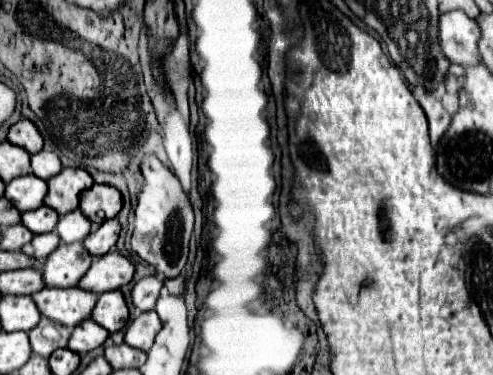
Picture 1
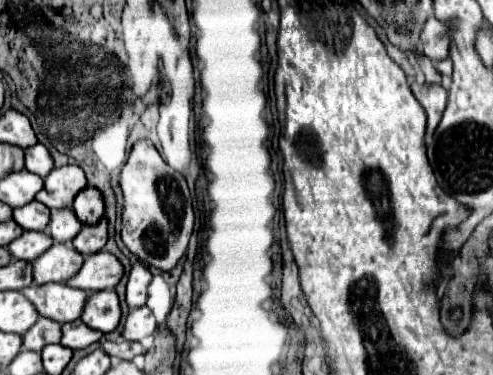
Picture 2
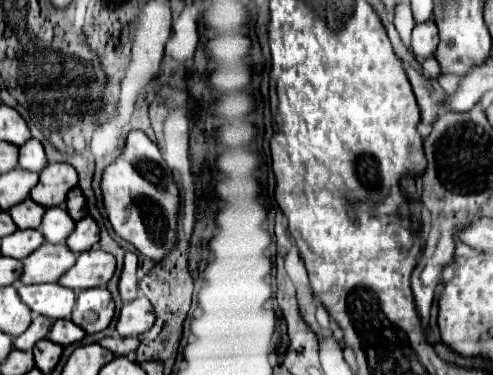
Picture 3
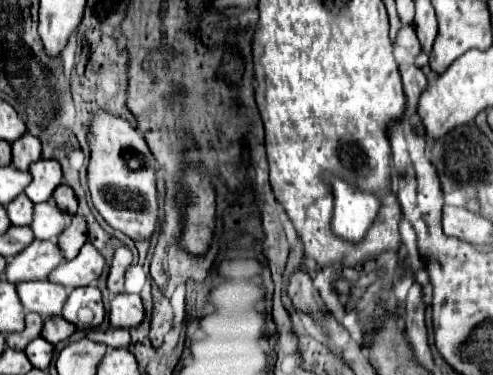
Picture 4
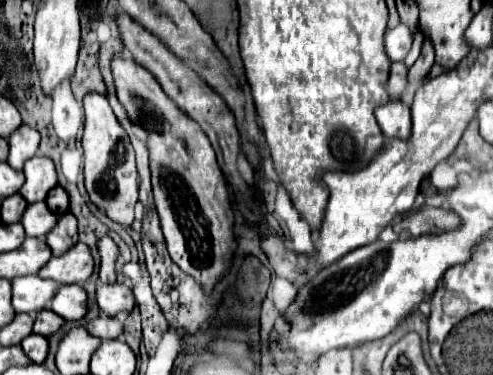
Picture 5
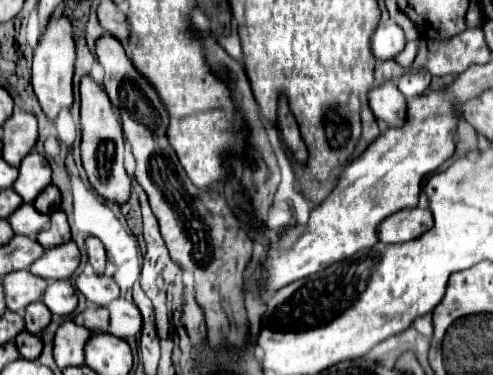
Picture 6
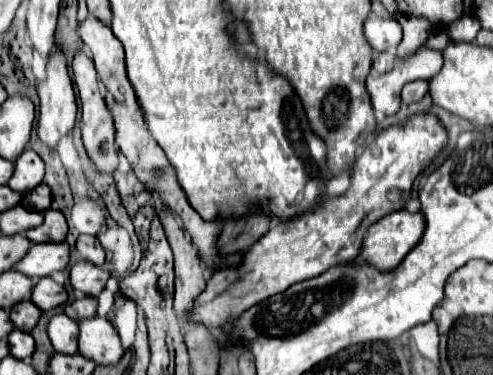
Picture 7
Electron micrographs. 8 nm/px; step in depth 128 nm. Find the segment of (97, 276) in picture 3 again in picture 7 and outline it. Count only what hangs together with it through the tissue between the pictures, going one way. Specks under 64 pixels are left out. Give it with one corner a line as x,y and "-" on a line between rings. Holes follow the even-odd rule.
66,242
30,244
26,256
14,264
14,270
30,278
42,278
52,274
54,270
64,270
68,258
70,258
70,248

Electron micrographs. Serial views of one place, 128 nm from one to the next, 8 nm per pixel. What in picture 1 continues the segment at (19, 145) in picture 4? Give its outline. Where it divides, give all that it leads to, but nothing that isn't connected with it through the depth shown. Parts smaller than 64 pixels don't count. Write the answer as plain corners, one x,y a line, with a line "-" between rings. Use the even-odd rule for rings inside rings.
40,150
40,152
32,154
30,162
32,162
32,172
36,176
40,176
42,180
48,180
48,178
52,178
54,174
58,174
62,170
60,158
50,150

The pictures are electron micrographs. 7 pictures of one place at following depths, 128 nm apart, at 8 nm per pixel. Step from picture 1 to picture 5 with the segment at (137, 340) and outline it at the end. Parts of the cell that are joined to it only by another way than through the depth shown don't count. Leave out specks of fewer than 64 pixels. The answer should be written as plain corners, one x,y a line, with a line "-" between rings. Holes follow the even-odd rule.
98,284
96,286
96,300
106,316
116,316
120,310
134,308
134,294
130,288
122,284

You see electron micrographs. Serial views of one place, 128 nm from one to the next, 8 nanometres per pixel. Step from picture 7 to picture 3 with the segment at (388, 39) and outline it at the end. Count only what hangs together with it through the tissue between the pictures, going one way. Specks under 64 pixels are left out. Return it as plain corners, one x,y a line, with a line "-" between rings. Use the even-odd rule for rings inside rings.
430,20
426,24
416,24
412,30
412,52
418,58
428,58
438,46
438,28

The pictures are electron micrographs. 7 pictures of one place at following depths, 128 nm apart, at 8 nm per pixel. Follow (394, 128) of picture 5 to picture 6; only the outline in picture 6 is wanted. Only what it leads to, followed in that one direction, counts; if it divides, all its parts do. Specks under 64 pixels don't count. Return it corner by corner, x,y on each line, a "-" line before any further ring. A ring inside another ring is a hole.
398,80
378,84
368,94
370,108
383,132
386,128
400,127
406,120
406,98
398,92

